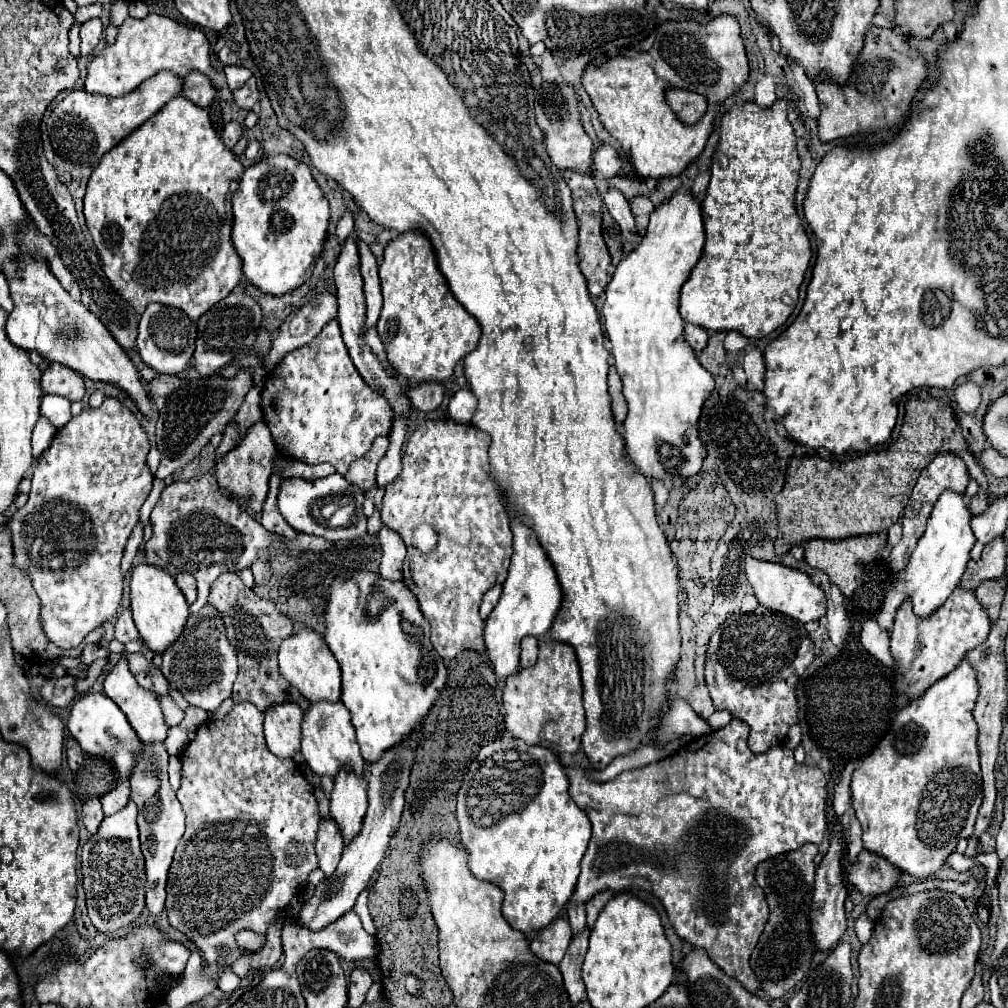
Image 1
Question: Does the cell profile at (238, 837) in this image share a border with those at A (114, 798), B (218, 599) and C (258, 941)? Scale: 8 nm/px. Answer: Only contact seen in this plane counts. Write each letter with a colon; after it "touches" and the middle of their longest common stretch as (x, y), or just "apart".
A: apart
B: touches (251, 702)
C: touches (246, 929)

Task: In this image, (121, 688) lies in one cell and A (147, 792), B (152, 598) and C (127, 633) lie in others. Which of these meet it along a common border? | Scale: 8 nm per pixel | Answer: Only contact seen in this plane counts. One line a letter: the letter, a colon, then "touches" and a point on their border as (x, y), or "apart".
A: touches (153, 744)
B: apart
C: apart

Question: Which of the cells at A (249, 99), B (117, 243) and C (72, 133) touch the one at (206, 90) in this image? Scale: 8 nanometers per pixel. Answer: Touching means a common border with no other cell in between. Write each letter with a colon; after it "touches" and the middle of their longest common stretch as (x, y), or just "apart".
A: apart
B: touches (194, 102)
C: touches (182, 86)

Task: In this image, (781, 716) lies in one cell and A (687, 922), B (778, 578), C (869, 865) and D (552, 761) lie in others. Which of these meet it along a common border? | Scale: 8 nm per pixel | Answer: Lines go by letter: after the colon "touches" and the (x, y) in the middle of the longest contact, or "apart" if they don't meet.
A: touches (749, 735)
B: touches (782, 613)
C: apart
D: apart

